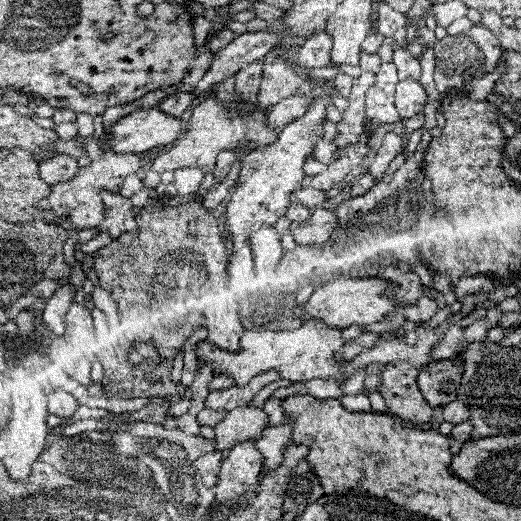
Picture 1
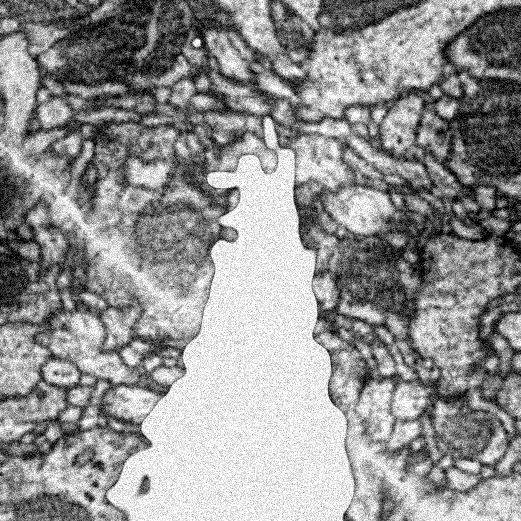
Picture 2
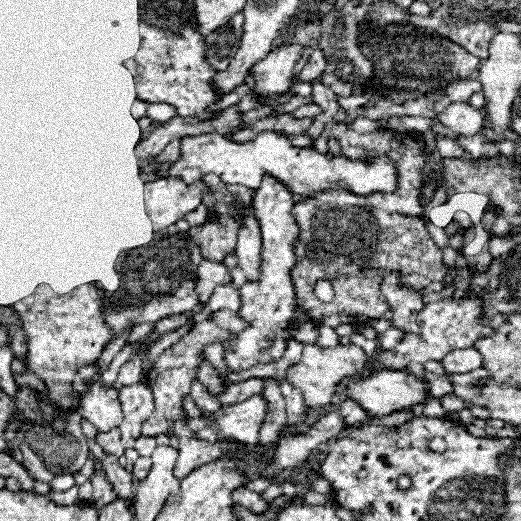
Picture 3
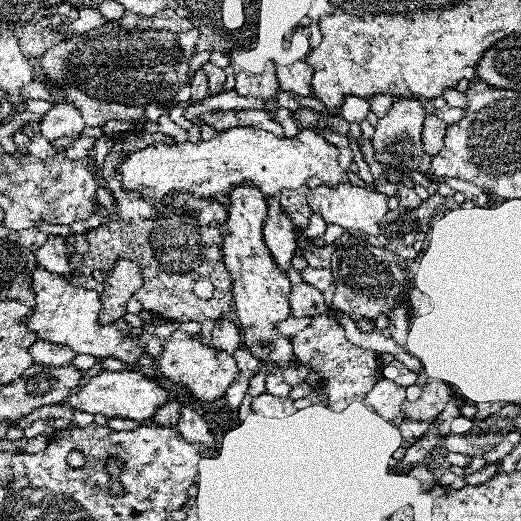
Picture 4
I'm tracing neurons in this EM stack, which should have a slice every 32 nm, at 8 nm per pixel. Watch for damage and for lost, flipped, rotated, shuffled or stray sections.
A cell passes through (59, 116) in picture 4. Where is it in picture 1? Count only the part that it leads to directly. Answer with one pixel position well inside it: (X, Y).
(60, 402)

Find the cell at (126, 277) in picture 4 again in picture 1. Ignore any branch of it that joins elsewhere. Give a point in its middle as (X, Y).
(119, 217)

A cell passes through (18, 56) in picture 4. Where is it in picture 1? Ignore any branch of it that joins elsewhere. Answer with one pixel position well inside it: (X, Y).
(20, 444)

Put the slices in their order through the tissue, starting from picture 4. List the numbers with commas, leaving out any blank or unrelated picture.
4, 3, 2, 1

